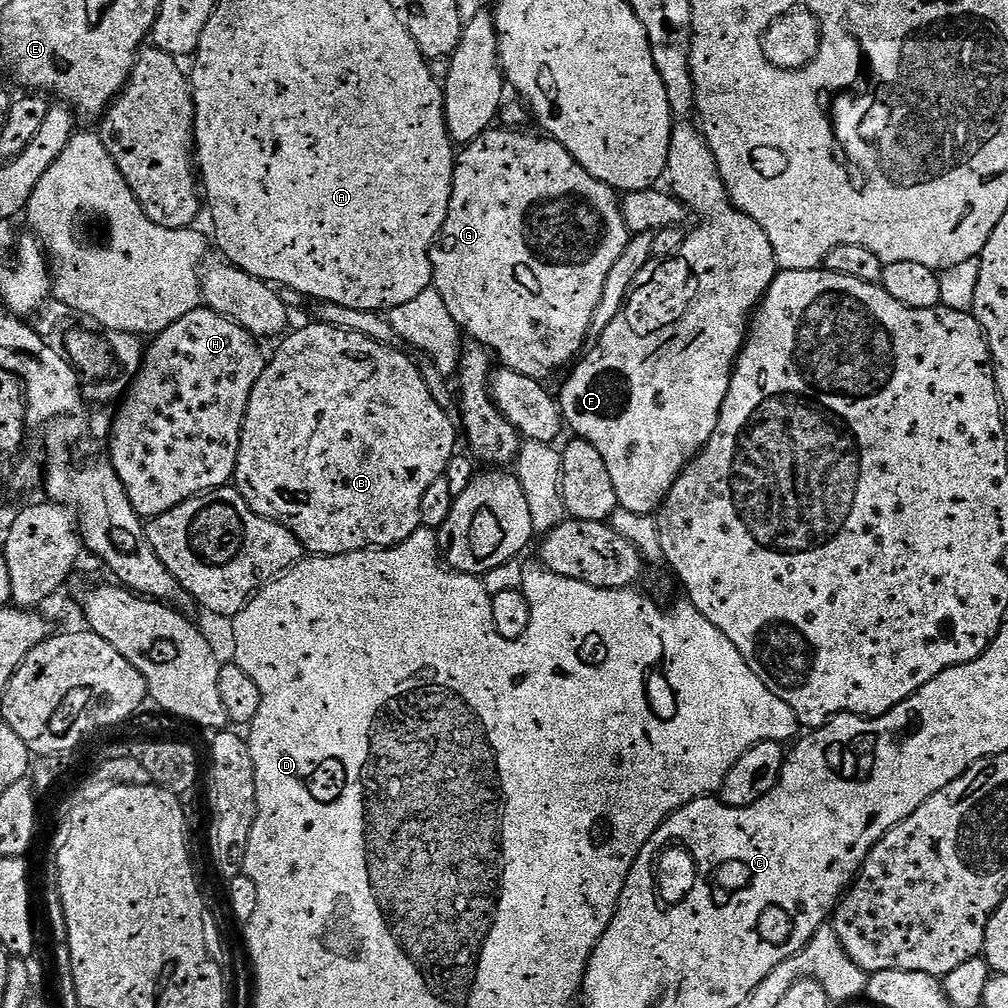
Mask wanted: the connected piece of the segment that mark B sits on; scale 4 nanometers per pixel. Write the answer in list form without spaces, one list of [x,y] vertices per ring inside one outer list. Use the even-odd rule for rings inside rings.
[[[308,324],[305,328],[289,331],[287,335],[279,341],[280,349],[276,352],[276,357],[269,359],[265,363],[262,370],[262,378],[258,378],[258,382],[254,386],[254,390],[250,394],[250,402],[246,410],[246,418],[242,426],[242,434],[240,435],[240,449],[238,450],[238,462],[236,463],[236,475],[234,477],[234,487],[236,491],[242,494],[242,498],[246,498],[246,502],[250,506],[250,510],[254,510],[262,518],[278,522],[282,526],[286,526],[286,530],[290,530],[290,534],[294,534],[294,538],[298,538],[300,545],[304,547],[305,553],[315,554],[318,556],[341,556],[347,552],[362,552],[365,550],[375,550],[377,548],[392,548],[396,544],[401,544],[420,529],[420,507],[422,506],[422,494],[426,494],[426,490],[430,490],[430,486],[434,486],[443,477],[444,472],[448,469],[448,463],[453,456],[457,455],[456,436],[458,440],[458,428],[450,417],[444,413],[444,408],[438,401],[432,397],[432,392],[428,389],[428,384],[424,381],[422,373],[416,369],[416,364],[411,360],[413,357],[407,351],[399,352],[396,348],[391,348],[388,344],[379,344],[376,340],[371,340],[368,336],[363,336],[360,332],[347,332],[344,328],[335,328],[332,324]]]

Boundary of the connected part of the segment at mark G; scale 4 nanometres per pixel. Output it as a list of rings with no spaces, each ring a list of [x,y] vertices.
[[[493,126],[478,138],[474,138],[474,142],[463,145],[462,151],[456,158],[452,197],[446,222],[435,244],[428,250],[428,257],[432,263],[432,283],[438,294],[442,294],[442,302],[446,302],[446,310],[450,310],[450,318],[454,318],[454,322],[467,335],[469,332],[472,335],[469,337],[475,343],[481,344],[492,353],[493,357],[498,358],[503,367],[518,374],[526,374],[526,378],[534,378],[541,382],[547,381],[547,376],[554,375],[559,368],[566,367],[568,363],[571,365],[585,351],[592,331],[594,310],[598,310],[602,298],[602,286],[606,286],[606,274],[614,270],[614,262],[622,258],[622,250],[626,250],[630,239],[620,209],[621,197],[616,189],[591,176],[558,141],[551,138],[543,139],[527,136],[524,130]]]

